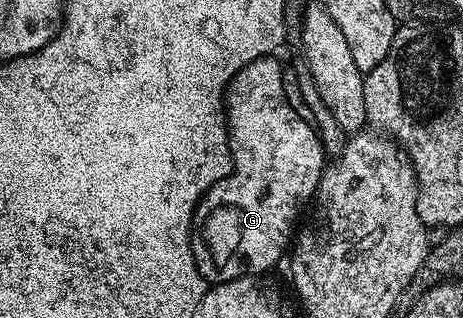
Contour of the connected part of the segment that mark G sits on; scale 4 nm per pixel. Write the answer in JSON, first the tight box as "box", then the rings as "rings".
{"box":[190,56,328,284],"rings":[[[267,56],[249,62],[242,69],[240,80],[233,83],[232,93],[228,98],[228,126],[230,151],[234,153],[234,169],[229,178],[220,180],[202,195],[194,210],[190,245],[194,248],[198,271],[210,284],[225,284],[245,274],[259,276],[265,270],[272,269],[281,260],[282,253],[284,258],[296,230],[294,221],[298,218],[298,209],[313,199],[328,162],[328,154],[318,131],[292,101],[288,93],[288,82],[284,77],[284,66],[276,59],[277,57]]]}

